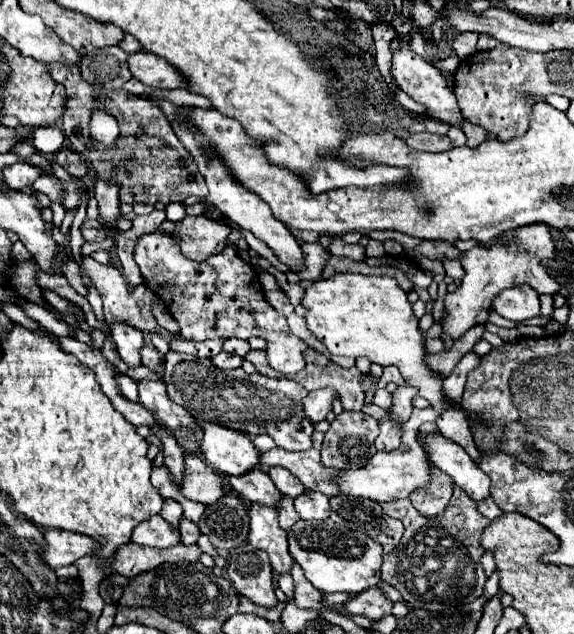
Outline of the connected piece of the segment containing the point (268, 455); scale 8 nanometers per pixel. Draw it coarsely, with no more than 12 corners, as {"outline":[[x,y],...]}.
{"outline":[[275,446],[259,454],[263,470],[283,466],[305,488],[337,494],[337,470],[323,466],[315,448],[289,452]]}

